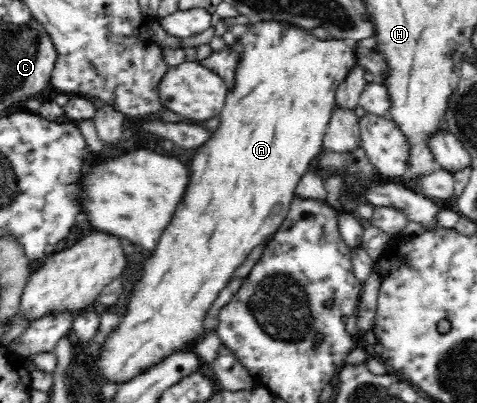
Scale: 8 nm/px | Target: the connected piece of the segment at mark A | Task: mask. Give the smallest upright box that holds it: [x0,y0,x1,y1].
[92,18,380,384]

